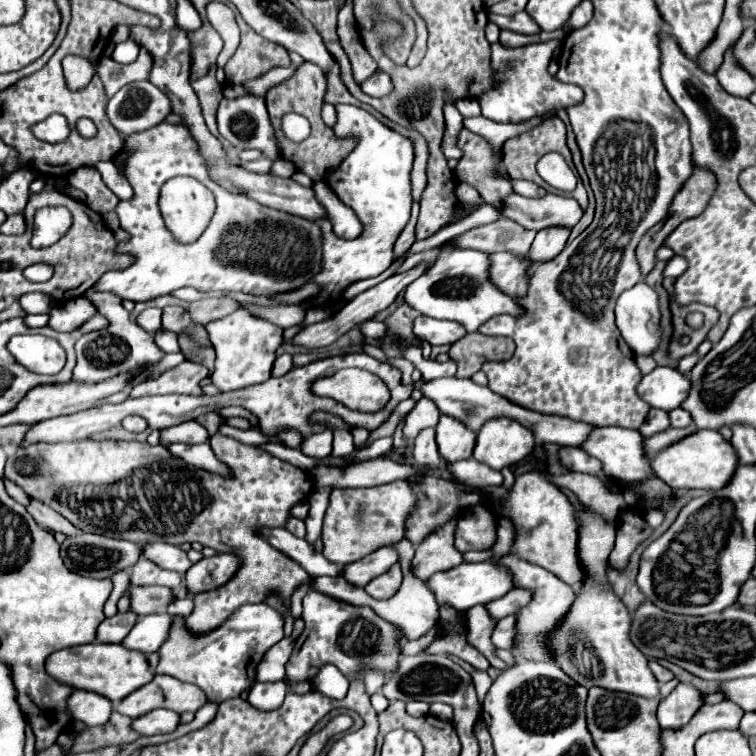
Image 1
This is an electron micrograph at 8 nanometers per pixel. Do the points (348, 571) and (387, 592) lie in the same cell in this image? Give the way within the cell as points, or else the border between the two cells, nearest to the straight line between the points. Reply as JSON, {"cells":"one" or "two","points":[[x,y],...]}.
{"cells":"two","points":[[364,588],[371,580],[382,576],[389,568],[399,563]]}

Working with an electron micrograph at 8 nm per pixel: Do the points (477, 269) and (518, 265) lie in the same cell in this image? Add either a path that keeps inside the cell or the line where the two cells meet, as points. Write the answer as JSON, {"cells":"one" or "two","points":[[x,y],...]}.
{"cells":"two","points":[[488,253],[488,257],[490,257],[488,277],[491,284],[496,285],[500,291],[503,291],[503,294],[516,299]]}

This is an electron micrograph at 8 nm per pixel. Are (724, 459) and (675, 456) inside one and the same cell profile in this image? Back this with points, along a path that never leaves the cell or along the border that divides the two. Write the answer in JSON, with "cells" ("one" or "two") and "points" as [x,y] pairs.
{"cells":"one","points":[[700,460]]}

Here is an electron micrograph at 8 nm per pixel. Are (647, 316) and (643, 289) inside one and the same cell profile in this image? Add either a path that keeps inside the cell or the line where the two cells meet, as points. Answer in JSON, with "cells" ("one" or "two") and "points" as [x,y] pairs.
{"cells":"one","points":[[642,314]]}

